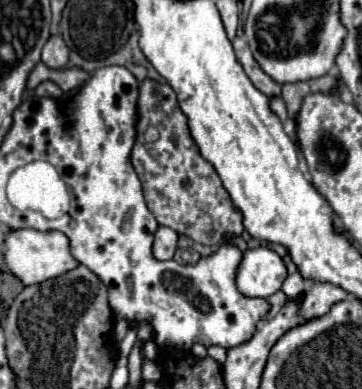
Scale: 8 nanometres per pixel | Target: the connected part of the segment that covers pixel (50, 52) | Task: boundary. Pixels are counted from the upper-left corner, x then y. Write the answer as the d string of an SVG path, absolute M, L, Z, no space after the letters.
M52 35L48 39L48 43L42 49L42 61L50 67L50 69L62 69L66 67L66 57L70 55L70 51L66 53L66 43L62 41L60 35Z

